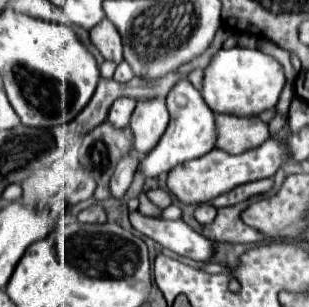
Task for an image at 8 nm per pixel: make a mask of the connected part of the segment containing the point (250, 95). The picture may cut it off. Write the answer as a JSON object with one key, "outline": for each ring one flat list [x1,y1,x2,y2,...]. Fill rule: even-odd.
{"outline":[[231,48,219,50,211,64,207,66,201,94,207,106,217,114,259,116,261,112,275,108,283,86,285,86,283,66,273,56,249,48]]}

